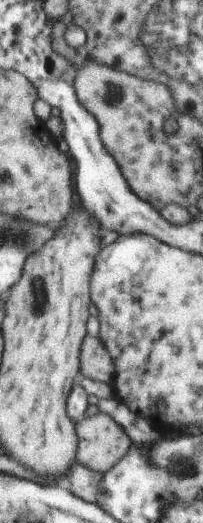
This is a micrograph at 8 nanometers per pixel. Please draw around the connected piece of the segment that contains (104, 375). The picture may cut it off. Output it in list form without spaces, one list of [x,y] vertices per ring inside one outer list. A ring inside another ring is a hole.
[[[87,336],[82,347],[82,377],[113,384],[115,362],[101,339]]]

